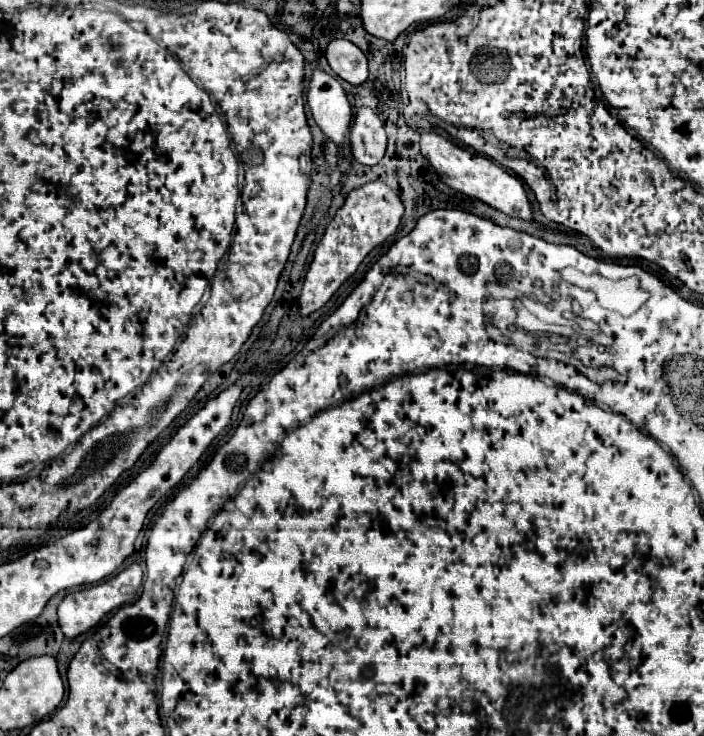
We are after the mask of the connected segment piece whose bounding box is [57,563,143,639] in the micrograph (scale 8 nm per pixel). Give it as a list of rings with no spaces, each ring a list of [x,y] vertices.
[[[133,563],[127,569],[123,569],[119,575],[115,575],[115,577],[111,577],[111,579],[99,583],[99,585],[91,585],[91,587],[85,587],[81,591],[73,591],[73,593],[65,595],[63,601],[59,603],[59,609],[57,609],[63,635],[67,639],[73,639],[73,637],[89,631],[91,627],[95,627],[101,621],[103,615],[111,613],[113,609],[119,609],[121,605],[133,603],[139,587],[141,587],[141,577],[143,577],[141,567],[137,563]]]

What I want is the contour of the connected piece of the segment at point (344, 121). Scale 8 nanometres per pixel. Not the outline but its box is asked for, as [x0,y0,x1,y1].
[307,67,353,145]

